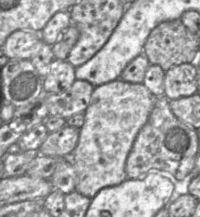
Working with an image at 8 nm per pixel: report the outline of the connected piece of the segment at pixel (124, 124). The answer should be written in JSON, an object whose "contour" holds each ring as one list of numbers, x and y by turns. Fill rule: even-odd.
{"contour":[[120,78,94,88,84,112,84,124,79,129,78,143,70,155,78,193,92,199,101,189,119,185,127,179,126,160,156,98,143,83,128,83]]}

